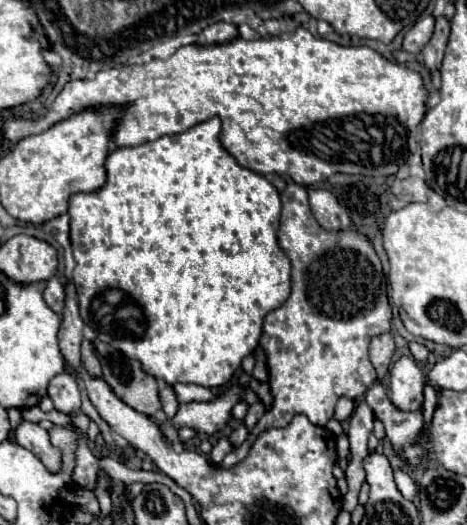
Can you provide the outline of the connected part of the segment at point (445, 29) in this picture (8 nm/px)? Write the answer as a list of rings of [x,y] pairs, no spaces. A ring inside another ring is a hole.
[[[437,17],[437,21],[435,21],[435,33],[433,33],[431,41],[429,41],[429,43],[423,47],[423,51],[421,51],[423,65],[425,65],[431,73],[441,67],[447,39],[449,39],[449,21],[447,21],[445,17]]]

